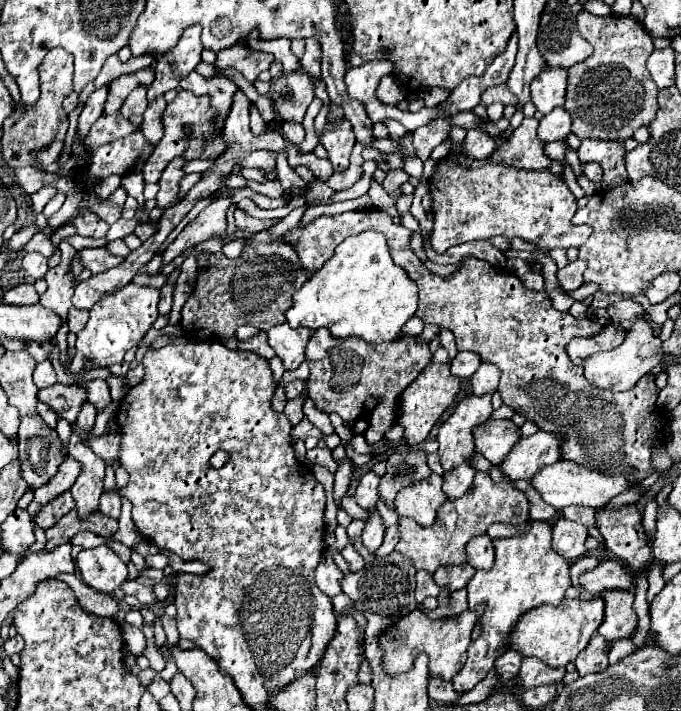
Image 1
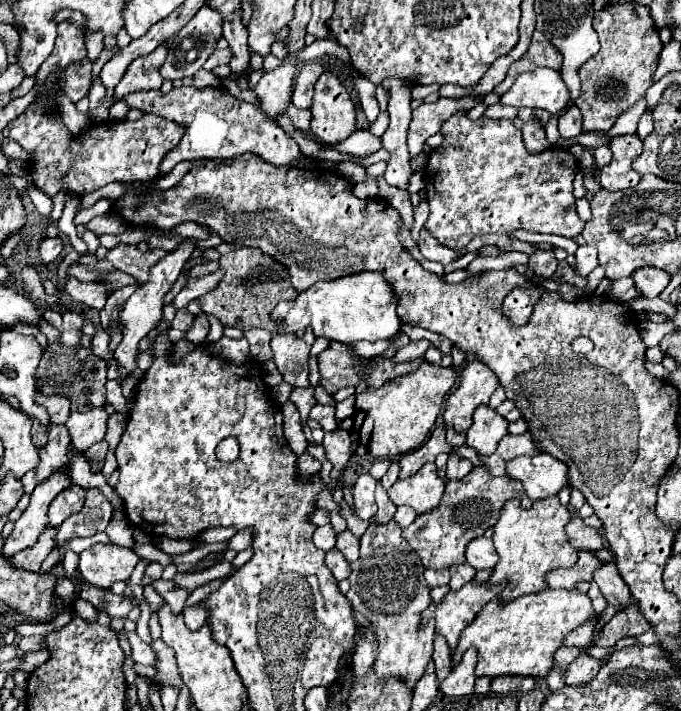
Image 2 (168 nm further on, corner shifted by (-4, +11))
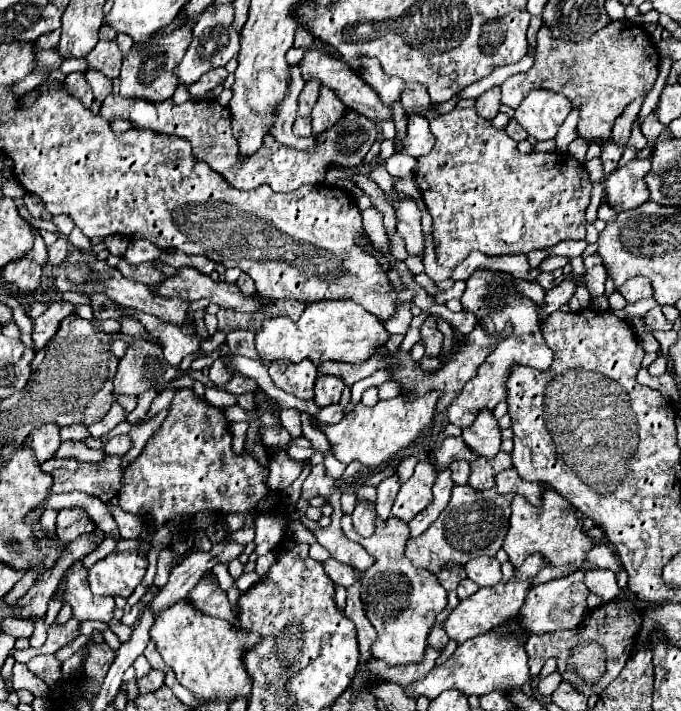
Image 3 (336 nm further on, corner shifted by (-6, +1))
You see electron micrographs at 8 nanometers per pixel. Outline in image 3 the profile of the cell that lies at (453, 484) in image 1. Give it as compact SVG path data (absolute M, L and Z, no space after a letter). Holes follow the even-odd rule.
M458 460L450 464L450 472L452 472L452 482L456 484L466 484L468 476L470 476L470 464L466 460Z

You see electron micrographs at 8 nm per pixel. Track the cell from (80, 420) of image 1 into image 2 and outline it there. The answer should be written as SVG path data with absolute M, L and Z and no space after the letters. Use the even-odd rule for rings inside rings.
M66 312L64 314L64 328L62 328L62 340L58 344L50 344L48 352L42 356L40 366L38 366L38 388L46 394L60 392L70 398L72 410L78 412L88 412L92 408L104 406L106 404L106 362L90 352L90 348L82 348L78 344L80 340L80 326L82 326L82 316L78 312Z

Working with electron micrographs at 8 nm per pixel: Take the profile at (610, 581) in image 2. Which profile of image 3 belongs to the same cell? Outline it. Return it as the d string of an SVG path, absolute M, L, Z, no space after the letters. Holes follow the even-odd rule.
M592 568L584 572L584 584L590 592L604 598L604 602L614 600L620 594L620 588L616 584L616 574L602 568Z

